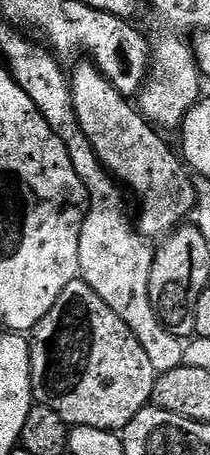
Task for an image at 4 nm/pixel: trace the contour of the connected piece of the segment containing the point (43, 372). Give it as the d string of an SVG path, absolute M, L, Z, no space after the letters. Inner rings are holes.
M77 277L69 285L65 285L65 289L61 289L61 297L57 297L57 305L53 305L53 309L49 309L49 313L45 313L43 320L35 326L29 342L31 344L31 393L34 402L38 406L53 409L53 413L58 413L71 427L92 427L119 433L129 425L129 421L133 421L133 417L137 417L137 413L141 413L143 407L150 404L157 372L153 369L153 361L149 361L149 353L141 349L141 341L137 341L129 325L125 325L125 321L121 321L121 317L117 317L117 313L113 313L113 309L109 309L109 305L105 305L105 301L101 301L101 297L97 297L97 293L93 293L93 289L89 289L89 285L82 279Z

